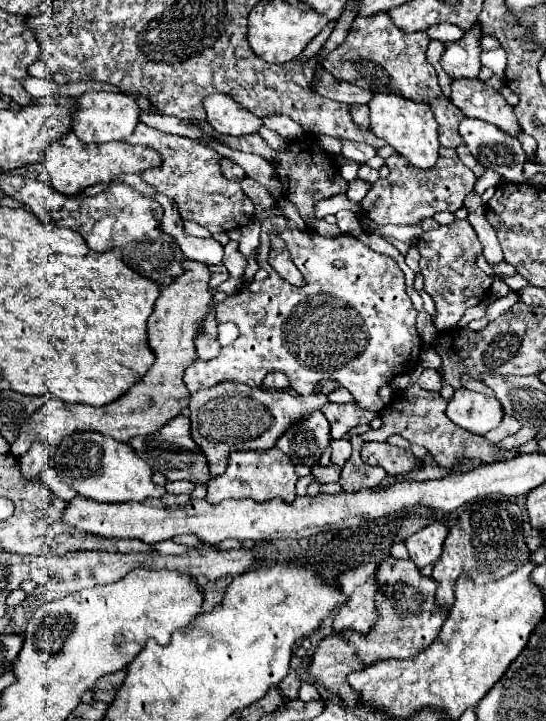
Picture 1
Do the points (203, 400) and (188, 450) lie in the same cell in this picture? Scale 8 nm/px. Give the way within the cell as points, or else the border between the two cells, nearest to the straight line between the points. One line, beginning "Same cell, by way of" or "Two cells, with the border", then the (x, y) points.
Two cells, with the border (189, 417), (191, 421), (192, 437), (195, 439), (195, 442), (202, 448), (204, 455), (207, 455), (207, 458), (210, 462), (211, 474)

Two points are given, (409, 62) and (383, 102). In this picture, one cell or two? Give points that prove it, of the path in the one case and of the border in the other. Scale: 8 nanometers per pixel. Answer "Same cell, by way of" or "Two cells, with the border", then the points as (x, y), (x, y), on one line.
Two cells, with the border (373, 94), (391, 93), (402, 95), (402, 97), (411, 99), (416, 103), (426, 103), (426, 105), (429, 105), (439, 125), (438, 131), (441, 146)

